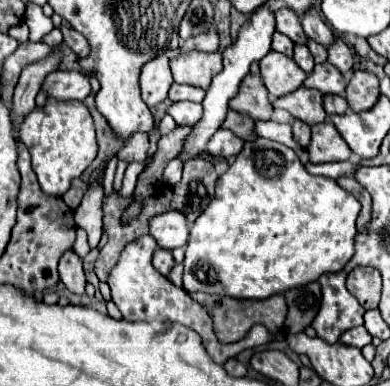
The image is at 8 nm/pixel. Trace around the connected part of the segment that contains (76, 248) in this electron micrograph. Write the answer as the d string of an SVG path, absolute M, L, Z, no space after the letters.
M77 228L77 240L75 240L75 244L73 244L73 252L77 254L77 256L87 256L89 254L89 242L87 242L87 232L83 230L83 228Z

